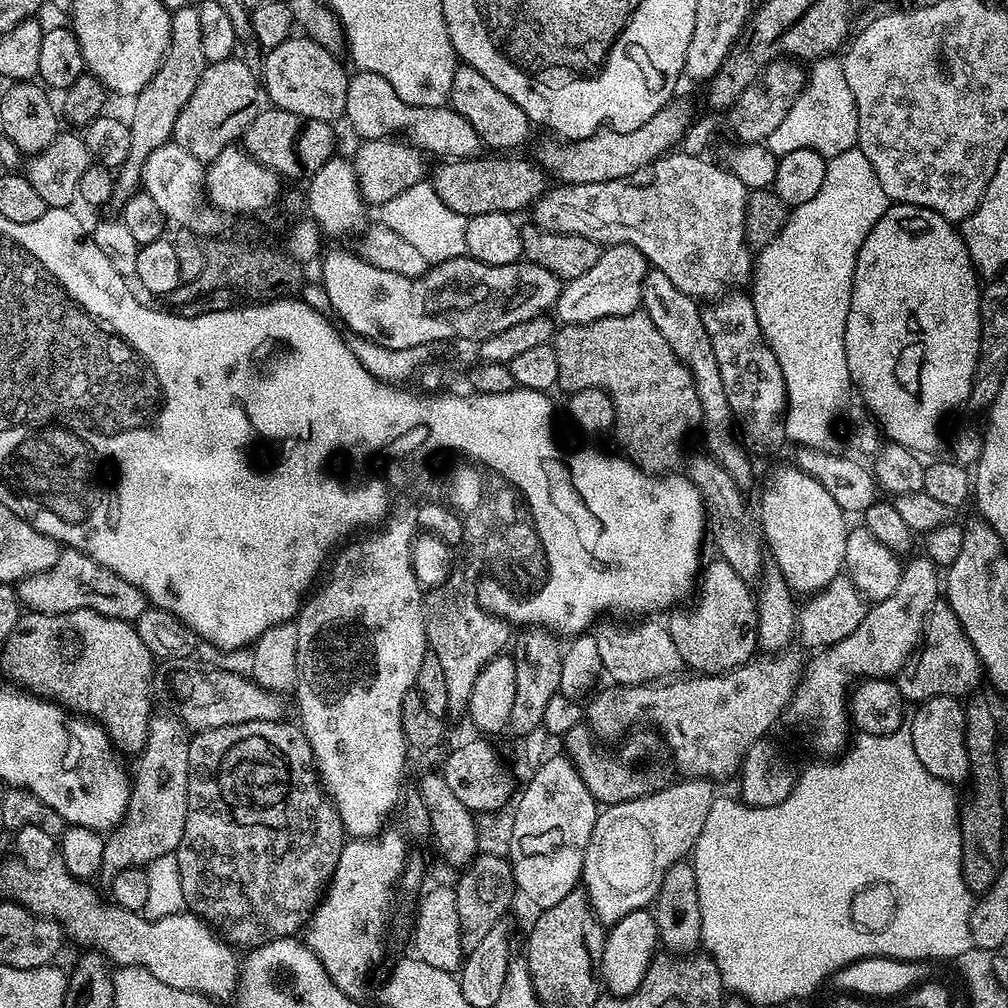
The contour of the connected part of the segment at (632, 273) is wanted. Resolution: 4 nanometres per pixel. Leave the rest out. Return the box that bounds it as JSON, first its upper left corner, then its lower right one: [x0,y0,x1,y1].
[554,244,649,325]

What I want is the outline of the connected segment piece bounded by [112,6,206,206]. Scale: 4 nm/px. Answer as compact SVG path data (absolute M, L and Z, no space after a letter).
M198 7L177 8L172 12L172 33L166 54L150 82L134 98L136 104L130 115L130 154L126 162L115 173L116 188L112 191L112 200L117 205L124 205L141 187L140 172L144 169L146 158L158 150L158 146L172 140L174 122L186 106L194 86L202 78L206 61L202 54L202 26L198 23Z

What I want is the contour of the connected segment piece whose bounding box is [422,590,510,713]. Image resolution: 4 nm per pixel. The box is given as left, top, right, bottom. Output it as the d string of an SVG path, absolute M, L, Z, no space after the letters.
M432 590L423 597L422 603L428 647L434 654L438 654L438 662L446 674L449 709L453 713L463 713L468 706L470 690L474 690L474 678L482 674L482 666L501 655L507 649L504 648L507 644L509 647L510 625L507 620L493 615L484 616L483 612L476 608L472 596L456 600L445 597L441 590Z

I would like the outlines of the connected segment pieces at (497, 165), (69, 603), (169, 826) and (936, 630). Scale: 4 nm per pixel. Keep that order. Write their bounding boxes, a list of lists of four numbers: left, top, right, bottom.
[[431,154,546,218],[15,547,150,622],[100,715,190,882],[898,602,982,702]]

